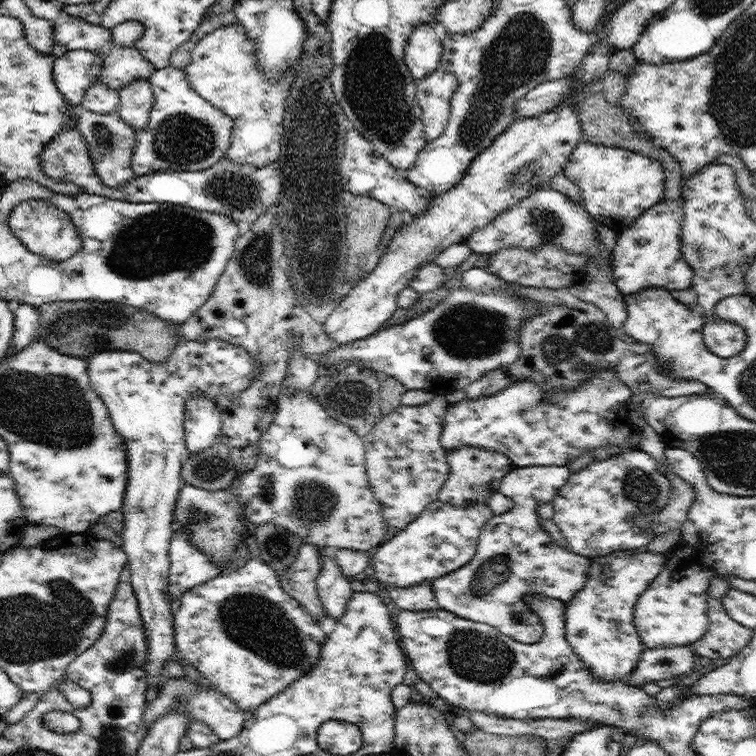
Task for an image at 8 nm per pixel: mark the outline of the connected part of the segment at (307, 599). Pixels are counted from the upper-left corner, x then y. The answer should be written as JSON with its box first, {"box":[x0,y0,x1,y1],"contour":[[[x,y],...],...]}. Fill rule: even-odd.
{"box":[279,542,325,623],"contour":[[[302,542],[298,558],[279,575],[282,588],[290,593],[304,608],[321,623],[325,615],[317,593],[316,579],[322,570],[321,552],[313,544]],[[316,616],[320,618],[316,618]]]}

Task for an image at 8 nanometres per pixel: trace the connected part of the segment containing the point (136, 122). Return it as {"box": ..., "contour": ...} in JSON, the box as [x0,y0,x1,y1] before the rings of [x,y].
{"box":[118,80,155,130],"contour":[[[133,80],[120,88],[118,94],[118,114],[134,130],[144,128],[149,122],[149,114],[155,101],[155,94],[151,90],[149,80]]]}

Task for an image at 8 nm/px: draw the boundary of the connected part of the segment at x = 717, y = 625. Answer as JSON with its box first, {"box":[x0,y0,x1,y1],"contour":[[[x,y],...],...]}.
{"box":[693,597,753,659],"contour":[[[708,597],[707,613],[710,622],[707,632],[693,643],[697,655],[728,659],[738,655],[750,643],[753,630],[734,622],[721,601]]]}

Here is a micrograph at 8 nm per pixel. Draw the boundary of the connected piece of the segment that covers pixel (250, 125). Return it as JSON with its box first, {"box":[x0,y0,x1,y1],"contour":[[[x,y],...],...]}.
{"box":[184,23,295,168],"contour":[[[237,23],[217,28],[195,42],[190,51],[190,62],[184,69],[189,86],[230,116],[233,122],[232,140],[226,159],[258,168],[278,161],[284,132],[284,100],[295,73],[293,68],[278,80],[265,76],[261,68],[257,68],[254,42],[247,37],[246,29]]]}

